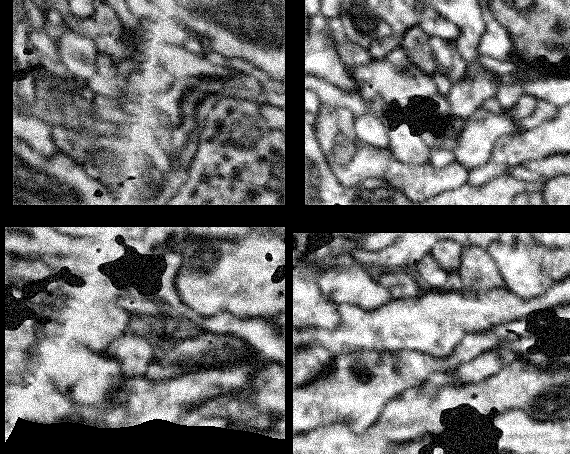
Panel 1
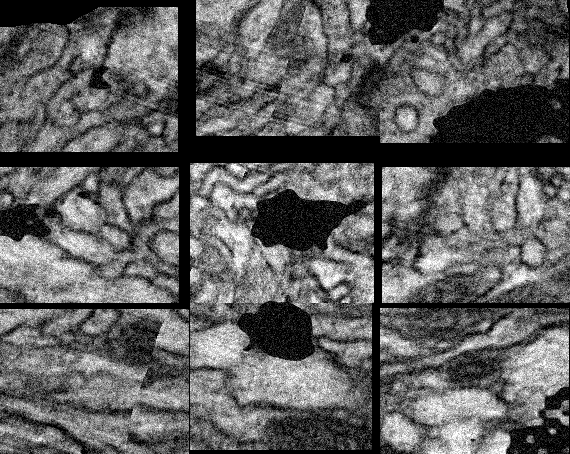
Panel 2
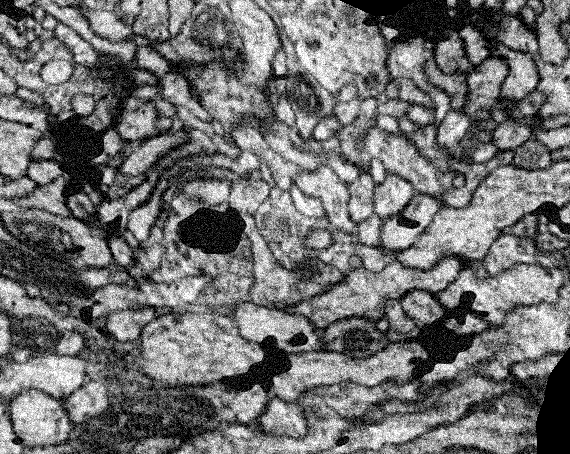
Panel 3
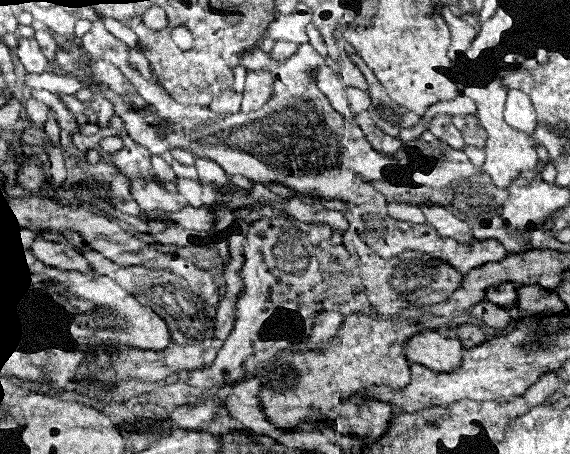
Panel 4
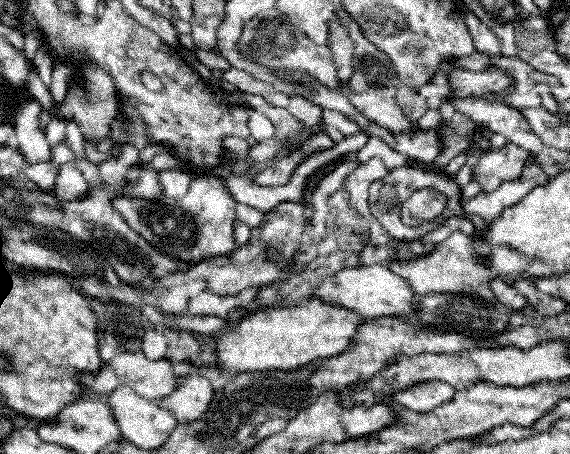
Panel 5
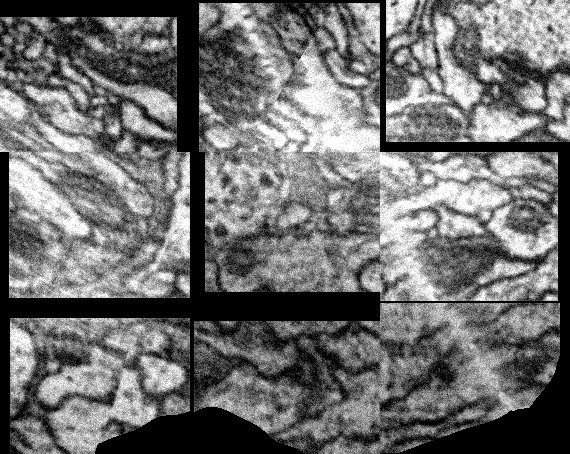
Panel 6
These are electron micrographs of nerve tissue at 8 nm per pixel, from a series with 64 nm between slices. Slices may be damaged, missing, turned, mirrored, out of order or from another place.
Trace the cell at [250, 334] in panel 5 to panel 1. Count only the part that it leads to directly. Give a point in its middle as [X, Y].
[258, 277]

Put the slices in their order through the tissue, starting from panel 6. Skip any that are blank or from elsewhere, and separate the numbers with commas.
6, 4, 1, 3, 2, 5

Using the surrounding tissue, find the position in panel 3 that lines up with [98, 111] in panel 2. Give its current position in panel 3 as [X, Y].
[381, 118]

